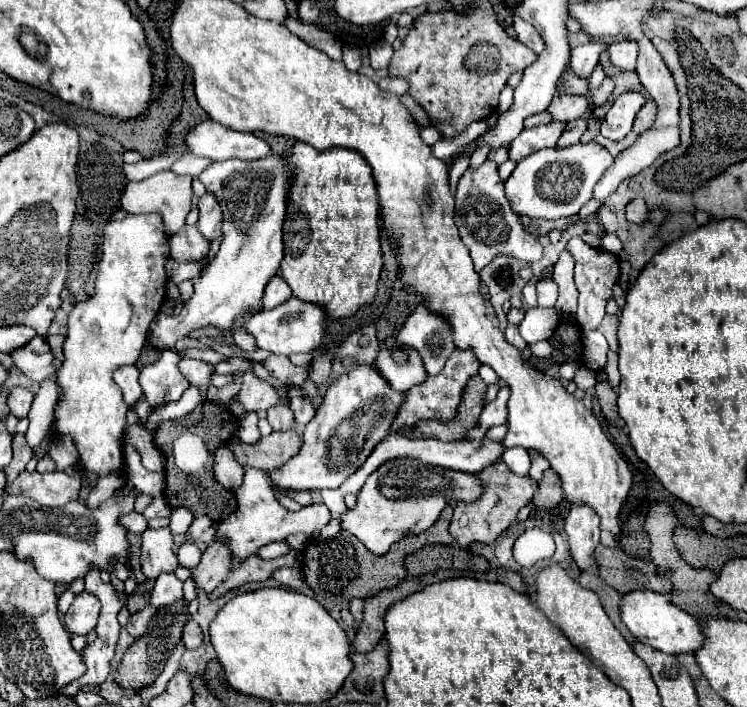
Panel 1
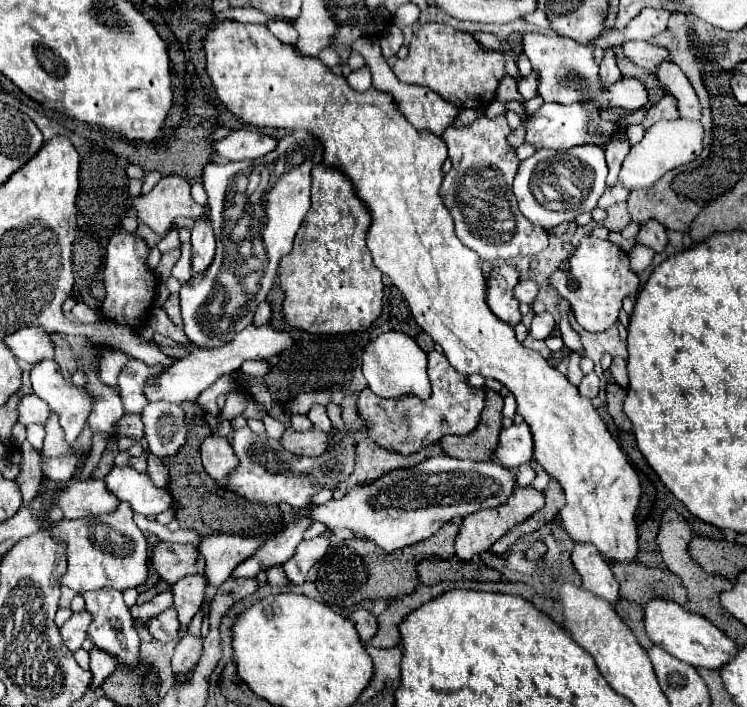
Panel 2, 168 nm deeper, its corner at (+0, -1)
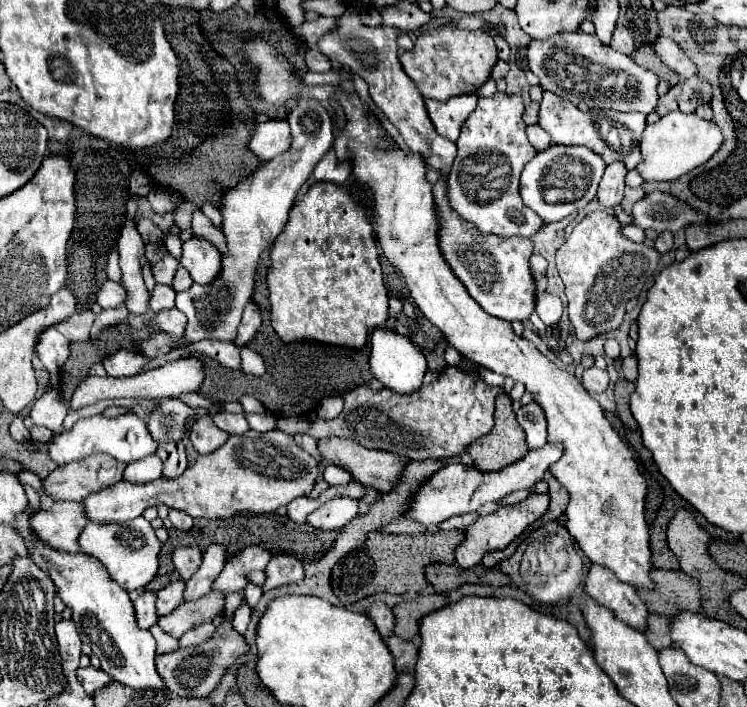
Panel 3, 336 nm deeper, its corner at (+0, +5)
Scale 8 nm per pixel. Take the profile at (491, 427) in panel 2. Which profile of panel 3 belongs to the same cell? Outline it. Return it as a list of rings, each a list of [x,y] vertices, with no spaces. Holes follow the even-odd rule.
[[[500,394],[496,400],[494,418],[496,424],[492,432],[468,448],[468,454],[474,458],[476,466],[482,468],[482,472],[498,472],[528,454],[526,434],[516,420],[508,394]]]

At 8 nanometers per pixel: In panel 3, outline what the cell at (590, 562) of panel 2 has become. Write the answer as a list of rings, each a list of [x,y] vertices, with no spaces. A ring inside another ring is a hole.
[[[592,564],[586,576],[586,592],[600,606],[608,608],[618,620],[628,624],[638,632],[646,632],[648,608],[638,598],[638,592],[608,572],[608,568],[598,568]]]

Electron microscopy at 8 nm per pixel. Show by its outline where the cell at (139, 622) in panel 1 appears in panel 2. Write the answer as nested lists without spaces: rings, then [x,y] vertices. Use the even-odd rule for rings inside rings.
[[[164,610],[164,614],[158,614],[154,618],[148,620],[148,632],[162,640],[162,642],[170,642],[172,638],[176,638],[176,630],[178,630],[178,618],[176,618],[176,610]]]

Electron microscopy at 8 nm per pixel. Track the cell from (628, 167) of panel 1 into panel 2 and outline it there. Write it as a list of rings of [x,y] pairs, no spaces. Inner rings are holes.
[[[660,120],[654,126],[650,126],[642,138],[642,142],[634,144],[622,162],[618,184],[622,184],[628,190],[636,188],[648,188],[652,186],[664,172],[688,164],[702,152],[702,124],[694,120]]]

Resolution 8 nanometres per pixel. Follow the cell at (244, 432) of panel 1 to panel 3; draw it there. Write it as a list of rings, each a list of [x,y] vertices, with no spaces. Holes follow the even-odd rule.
[[[248,430],[242,436],[230,436],[212,454],[200,454],[198,460],[184,470],[178,478],[160,476],[152,482],[130,484],[126,480],[112,488],[100,490],[84,500],[88,518],[96,524],[126,522],[142,516],[146,508],[164,504],[186,512],[192,518],[228,520],[236,514],[268,514],[280,506],[290,504],[294,498],[304,496],[316,484],[322,466],[306,454],[298,454],[298,446],[292,436],[282,430],[254,432]]]

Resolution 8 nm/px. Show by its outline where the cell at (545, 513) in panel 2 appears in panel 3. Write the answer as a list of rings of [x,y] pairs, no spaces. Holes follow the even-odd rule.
[[[552,474],[544,476],[544,480],[550,486],[550,492],[548,492],[550,494],[550,508],[548,508],[548,512],[538,522],[552,522],[552,520],[556,520],[558,516],[564,514],[564,510],[568,506],[568,492]]]

